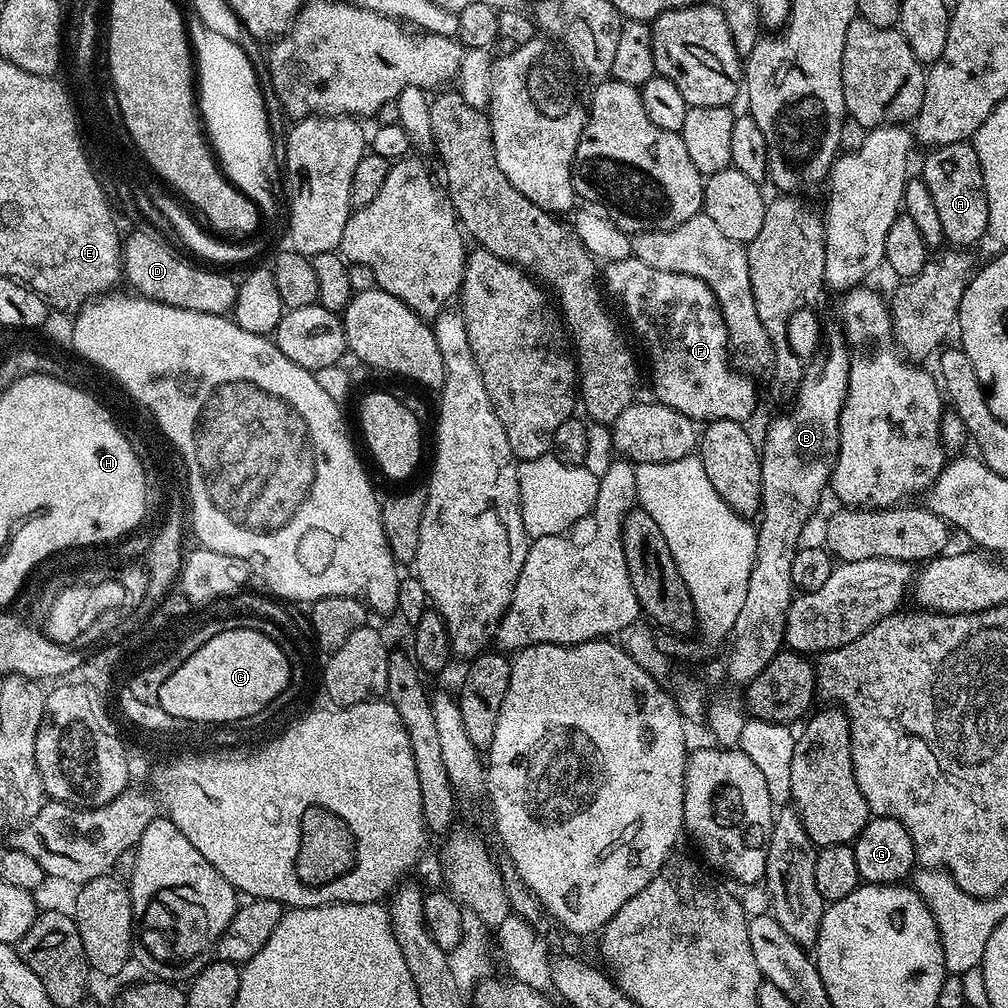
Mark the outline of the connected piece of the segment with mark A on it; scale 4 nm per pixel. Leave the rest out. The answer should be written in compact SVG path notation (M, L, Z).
M975 143L947 144L931 149L925 156L922 179L930 186L945 241L952 246L966 246L962 244L976 244L981 239L980 244L988 236L988 195Z

